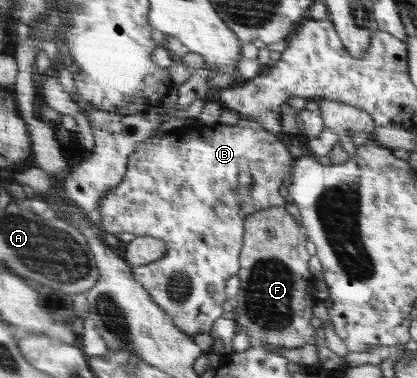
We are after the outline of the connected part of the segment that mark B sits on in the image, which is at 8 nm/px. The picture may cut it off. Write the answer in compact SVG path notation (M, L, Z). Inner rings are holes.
M242 119L229 126L220 122L199 125L194 121L192 125L176 127L162 137L144 140L130 154L124 179L112 191L108 191L104 199L100 199L93 217L107 233L128 232L135 236L152 236L166 243L166 256L133 268L135 279L148 291L152 301L156 301L156 305L168 313L172 323L182 333L206 333L212 329L214 321L222 317L222 303L228 299L224 293L226 281L238 274L244 219L264 209L286 207L280 187L284 179L292 175L292 163L294 159L288 147L258 122ZM240 171L250 173L253 179L250 186L239 185Z

